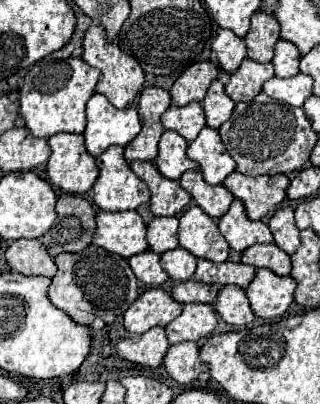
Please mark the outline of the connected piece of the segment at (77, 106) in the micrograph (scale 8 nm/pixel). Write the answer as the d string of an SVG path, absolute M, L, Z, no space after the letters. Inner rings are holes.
M51 56L35 62L25 76L25 84L19 90L19 104L21 104L21 118L29 132L37 138L49 138L59 132L73 132L83 134L87 126L87 116L83 116L83 108L87 100L95 92L95 84L99 82L99 70L83 64L83 58L67 58L55 60Z

